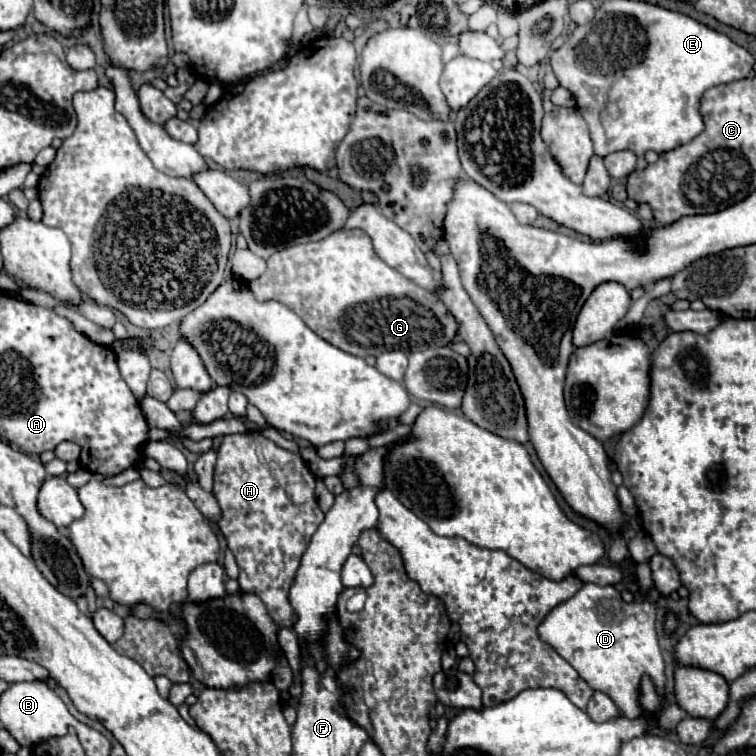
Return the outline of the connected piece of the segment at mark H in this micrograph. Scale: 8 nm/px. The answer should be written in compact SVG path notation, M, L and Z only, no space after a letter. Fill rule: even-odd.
M258 432L232 434L224 436L220 444L212 494L222 510L218 528L240 568L240 590L244 594L256 594L278 626L294 628L296 612L292 612L288 592L302 554L324 520L314 494L314 474L298 452L284 450ZM266 564L280 568L278 578L270 578L264 572Z

